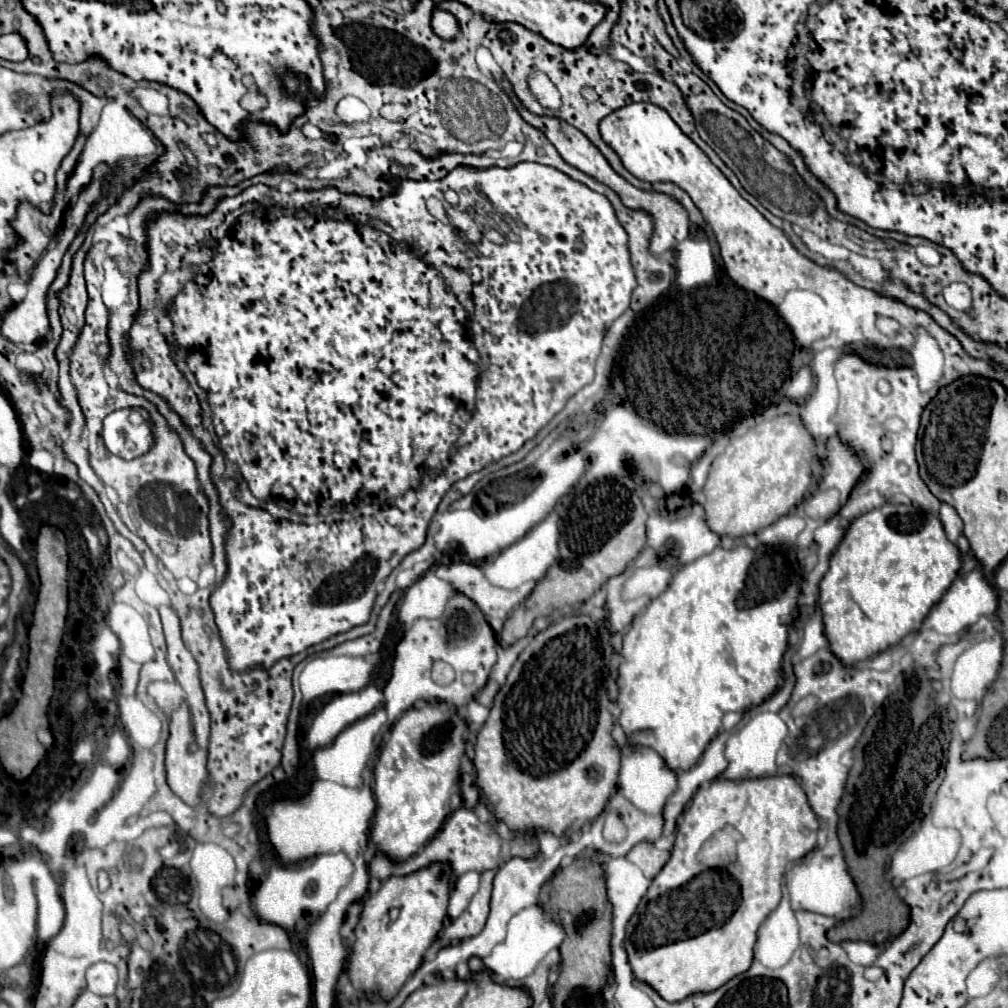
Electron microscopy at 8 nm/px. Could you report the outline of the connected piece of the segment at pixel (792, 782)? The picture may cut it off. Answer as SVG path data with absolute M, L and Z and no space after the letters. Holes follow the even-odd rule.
M782 774L782 776L746 778L746 780L738 780L738 782L736 782L736 780L728 780L728 778L716 778L716 780L712 780L712 782L702 784L702 786L698 788L696 796L692 798L692 806L688 808L688 812L684 812L684 816L682 816L682 820L680 820L680 832L678 832L678 836L676 836L676 842L674 842L670 860L668 860L666 866L656 874L652 886L648 888L648 894L646 894L644 900L640 902L640 908L638 908L638 912L636 912L636 920L630 922L628 938L626 938L626 950L628 950L628 958L630 958L630 964L632 964L634 976L636 976L638 980L648 982L664 1000L676 1002L676 1000L684 1000L684 996L690 996L692 992L710 992L710 990L716 990L718 986L726 984L726 982L732 980L734 976L746 972L746 970L750 968L750 964L752 964L752 958L754 958L756 932L758 932L760 924L764 922L764 918L778 906L778 902L780 902L780 898L782 898L782 874L784 874L786 864L796 862L796 860L800 860L802 856L806 856L808 852L814 850L816 840L818 840L818 830L820 830L820 822L818 822L816 814L812 812L812 806L808 804L806 792L802 790L800 782L798 782L794 776ZM726 824L734 826L734 828L742 834L742 840L738 842L738 858L726 862L724 868L708 868L708 866L704 866L704 864L698 860L698 852L700 852L700 848L704 846L704 842L710 840L710 838L714 836L714 832L722 830Z

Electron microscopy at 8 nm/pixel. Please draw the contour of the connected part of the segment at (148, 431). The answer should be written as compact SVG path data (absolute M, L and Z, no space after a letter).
M124 408L104 418L104 442L106 448L124 458L132 460L144 456L154 446L154 432L148 410Z

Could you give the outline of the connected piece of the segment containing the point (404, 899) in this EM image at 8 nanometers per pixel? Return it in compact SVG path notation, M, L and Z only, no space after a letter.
M434 862L406 876L390 876L382 888L364 902L356 942L348 964L354 988L376 990L384 1000L396 996L406 978L420 966L424 952L432 946L448 916L448 900L454 888L454 874L446 862Z

